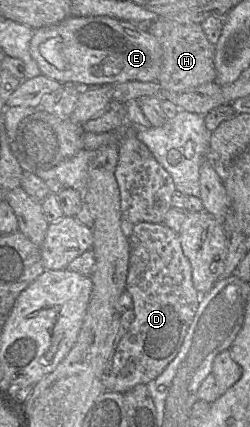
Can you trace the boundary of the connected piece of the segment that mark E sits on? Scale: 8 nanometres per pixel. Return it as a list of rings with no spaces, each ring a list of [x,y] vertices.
[[[108,16],[68,17],[65,20],[35,29],[30,53],[42,75],[62,84],[76,84],[82,89],[129,81],[157,81],[162,65],[162,48],[158,39],[131,22]]]

